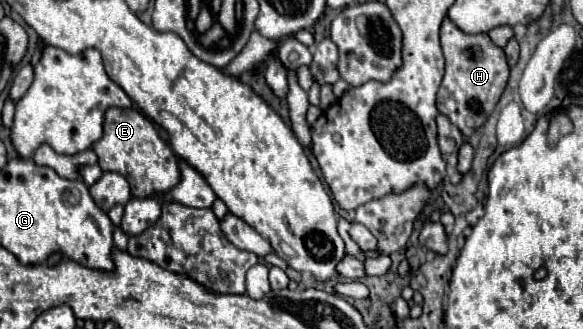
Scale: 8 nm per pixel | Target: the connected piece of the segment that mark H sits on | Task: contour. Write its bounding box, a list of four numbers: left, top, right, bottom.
[437,18,509,136]

